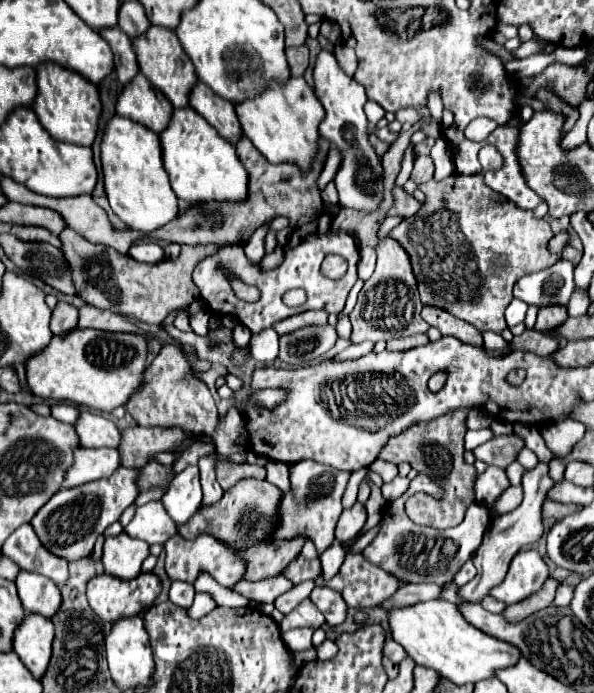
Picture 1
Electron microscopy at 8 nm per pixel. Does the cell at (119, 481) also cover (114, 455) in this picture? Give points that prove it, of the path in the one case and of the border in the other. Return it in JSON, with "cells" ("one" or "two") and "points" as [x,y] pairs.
{"cells":"two","points":[[61,489],[78,487],[80,484],[87,484],[93,482],[94,480],[109,478],[115,471],[117,471],[117,469],[120,466],[122,466]]}

